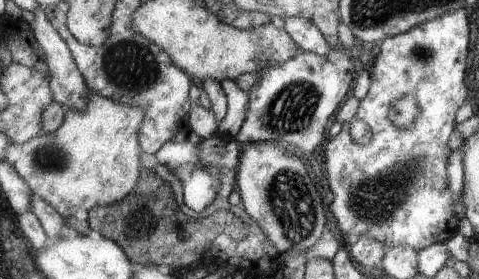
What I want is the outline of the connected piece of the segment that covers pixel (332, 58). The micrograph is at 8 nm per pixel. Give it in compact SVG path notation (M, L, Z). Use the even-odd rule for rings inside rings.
M340 46L329 50L329 54L325 54L325 56L301 50L298 56L287 60L284 64L259 71L259 80L248 92L249 104L247 104L245 122L243 122L235 140L242 146L249 142L264 141L281 143L283 146L297 146L302 152L305 152L305 156L309 156L311 150L321 144L329 118L335 114L337 108L340 108L341 100L349 92L349 84L353 80L353 76L351 76L353 62L347 56L347 52L349 50Z

